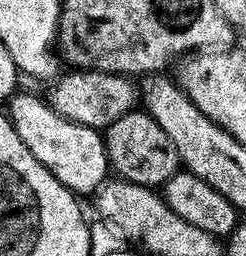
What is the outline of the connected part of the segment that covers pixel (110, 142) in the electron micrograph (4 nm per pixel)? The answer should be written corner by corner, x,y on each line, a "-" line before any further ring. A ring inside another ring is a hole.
143,110
127,112
108,125
104,130
104,144
107,146
109,167
121,179
132,184
145,184
151,188
162,186
176,175
180,166
174,144
162,130
162,126

